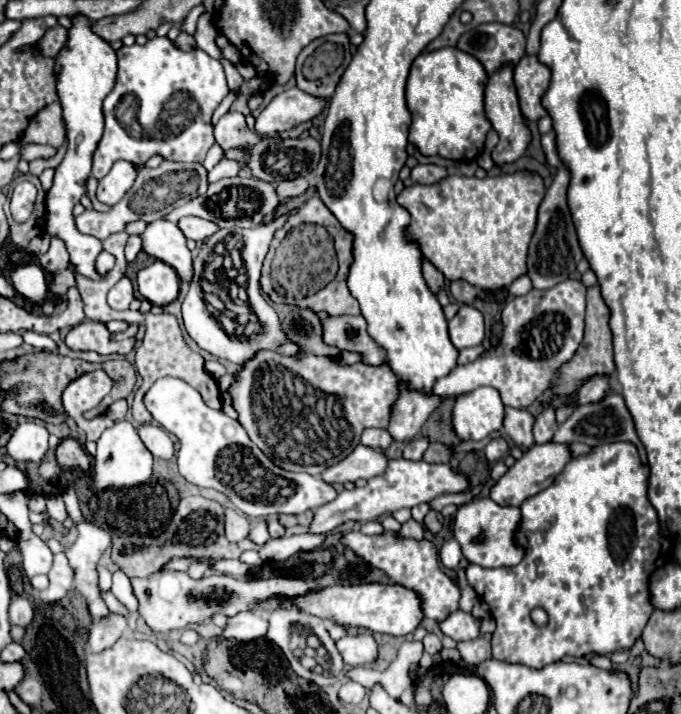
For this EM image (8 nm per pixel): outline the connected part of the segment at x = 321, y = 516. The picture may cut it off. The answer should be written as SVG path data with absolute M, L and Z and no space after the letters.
M396 459L390 461L384 475L376 475L368 479L364 487L356 487L352 491L342 491L334 501L318 507L314 511L314 519L310 523L310 533L330 533L332 529L344 525L346 521L372 521L382 515L390 515L402 507L414 507L420 503L428 503L444 493L462 493L468 489L468 477L460 473L452 465L434 465L426 461L406 461Z

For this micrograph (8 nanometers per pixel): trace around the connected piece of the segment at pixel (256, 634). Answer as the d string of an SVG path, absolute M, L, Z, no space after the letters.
M244 611L226 619L222 637L236 641L252 641L264 637L266 629L268 629L268 621L264 617L260 617L254 611Z

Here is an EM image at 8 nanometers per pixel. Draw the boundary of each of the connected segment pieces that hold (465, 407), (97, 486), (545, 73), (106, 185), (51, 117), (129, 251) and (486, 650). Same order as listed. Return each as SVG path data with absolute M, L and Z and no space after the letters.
M478 387L456 399L454 429L464 441L486 439L490 433L502 429L502 421L504 403L494 387Z
M118 421L114 427L106 429L98 439L98 451L92 463L90 489L100 491L108 487L134 487L148 481L152 475L152 453L144 447L136 427L130 421Z
M524 55L514 67L514 83L524 119L538 121L546 115L542 95L550 83L550 69L538 61L536 55Z
M116 161L106 177L100 179L96 199L104 205L116 205L136 179L136 167L128 161Z
M52 103L52 105L44 107L36 115L36 121L30 121L30 125L24 133L24 139L30 143L44 143L44 145L52 145L58 149L66 139L60 103Z
M130 235L128 237L128 243L126 243L126 259L128 261L134 261L134 257L140 253L140 249L142 249L140 235Z
M476 637L472 641L460 641L458 651L466 663L478 665L490 657L490 641L486 637Z

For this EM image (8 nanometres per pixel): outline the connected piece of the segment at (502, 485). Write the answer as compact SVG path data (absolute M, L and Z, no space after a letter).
M542 443L542 445L534 445L528 451L524 451L524 457L518 459L508 473L490 489L490 497L498 503L498 505L522 505L522 501L526 501L528 497L544 491L546 487L552 485L552 481L556 479L556 475L564 469L564 465L570 461L570 449L564 443Z

